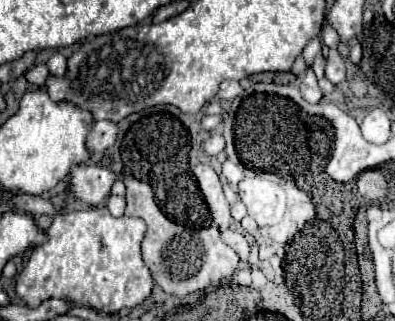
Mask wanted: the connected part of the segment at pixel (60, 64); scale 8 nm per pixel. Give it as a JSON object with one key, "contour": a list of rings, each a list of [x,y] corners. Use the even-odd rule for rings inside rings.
{"contour":[[[53,53],[45,65],[49,67],[51,75],[63,75],[67,69],[67,59],[61,53]]]}

